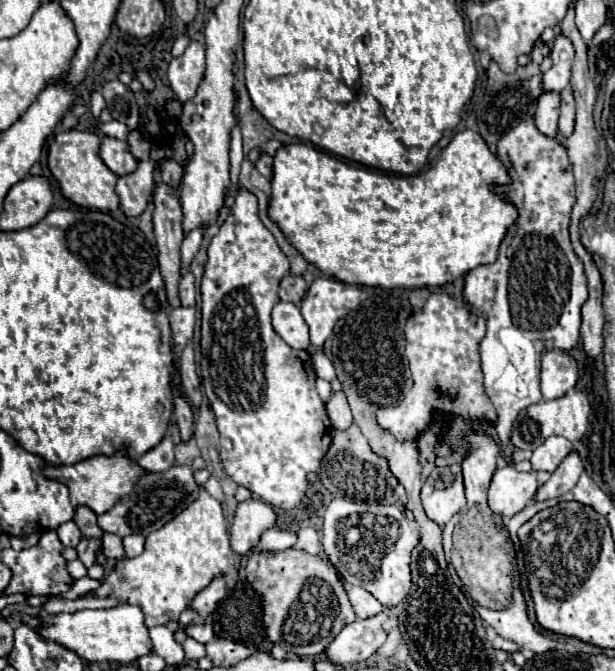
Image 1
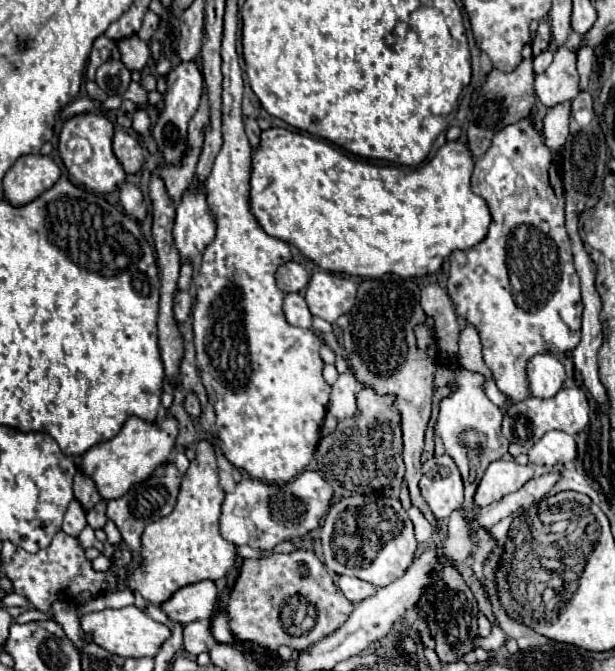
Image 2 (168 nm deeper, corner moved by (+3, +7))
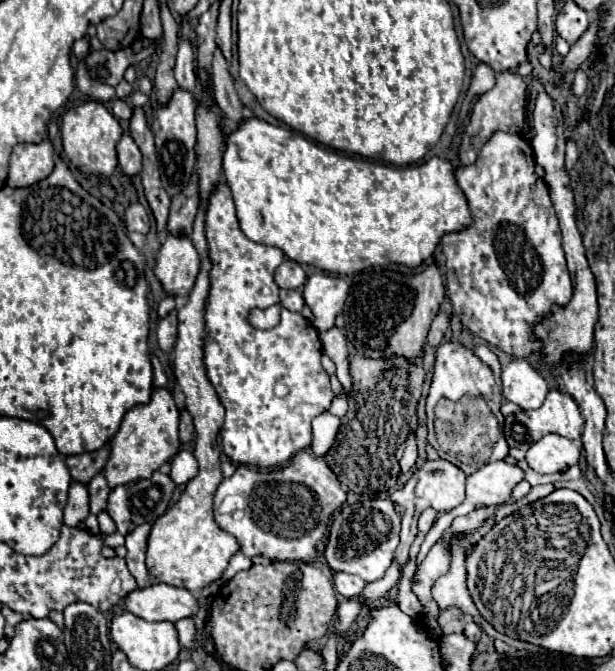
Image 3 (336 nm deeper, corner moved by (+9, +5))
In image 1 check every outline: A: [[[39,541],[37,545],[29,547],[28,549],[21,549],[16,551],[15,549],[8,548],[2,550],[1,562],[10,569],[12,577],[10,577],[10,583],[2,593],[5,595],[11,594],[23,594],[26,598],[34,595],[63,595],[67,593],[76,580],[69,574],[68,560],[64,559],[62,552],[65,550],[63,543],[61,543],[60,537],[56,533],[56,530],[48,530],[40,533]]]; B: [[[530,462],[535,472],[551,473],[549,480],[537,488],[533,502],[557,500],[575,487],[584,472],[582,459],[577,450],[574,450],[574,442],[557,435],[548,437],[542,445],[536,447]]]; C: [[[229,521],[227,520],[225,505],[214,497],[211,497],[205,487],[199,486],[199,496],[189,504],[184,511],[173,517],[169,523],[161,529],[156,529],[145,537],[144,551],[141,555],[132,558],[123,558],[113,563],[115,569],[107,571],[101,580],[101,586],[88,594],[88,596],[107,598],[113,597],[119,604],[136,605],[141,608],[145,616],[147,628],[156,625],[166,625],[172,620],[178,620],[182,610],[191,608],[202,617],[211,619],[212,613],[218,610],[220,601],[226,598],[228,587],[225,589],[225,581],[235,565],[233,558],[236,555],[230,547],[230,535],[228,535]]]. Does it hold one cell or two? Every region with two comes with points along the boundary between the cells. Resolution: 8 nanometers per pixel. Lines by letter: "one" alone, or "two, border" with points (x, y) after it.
A: one
B: two, border (573, 449), (561, 462), (552, 474)
C: two, border (226, 577), (223, 575), (216, 576), (190, 601), (189, 607)

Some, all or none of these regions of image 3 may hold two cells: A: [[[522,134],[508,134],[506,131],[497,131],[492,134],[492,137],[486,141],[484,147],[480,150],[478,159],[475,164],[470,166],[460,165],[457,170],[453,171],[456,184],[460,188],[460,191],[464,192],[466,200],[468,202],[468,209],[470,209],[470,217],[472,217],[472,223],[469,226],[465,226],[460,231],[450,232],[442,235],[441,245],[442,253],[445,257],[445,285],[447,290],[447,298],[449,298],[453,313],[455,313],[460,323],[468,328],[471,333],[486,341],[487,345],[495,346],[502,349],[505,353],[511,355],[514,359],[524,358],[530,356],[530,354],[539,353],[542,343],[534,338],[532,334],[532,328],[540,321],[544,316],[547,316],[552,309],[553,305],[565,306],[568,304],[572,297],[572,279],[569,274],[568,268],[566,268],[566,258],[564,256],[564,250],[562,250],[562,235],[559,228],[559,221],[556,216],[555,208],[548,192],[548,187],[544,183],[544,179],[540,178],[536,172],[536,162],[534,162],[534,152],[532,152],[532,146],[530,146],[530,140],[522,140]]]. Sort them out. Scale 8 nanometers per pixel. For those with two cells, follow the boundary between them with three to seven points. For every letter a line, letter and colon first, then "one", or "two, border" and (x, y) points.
A: one

